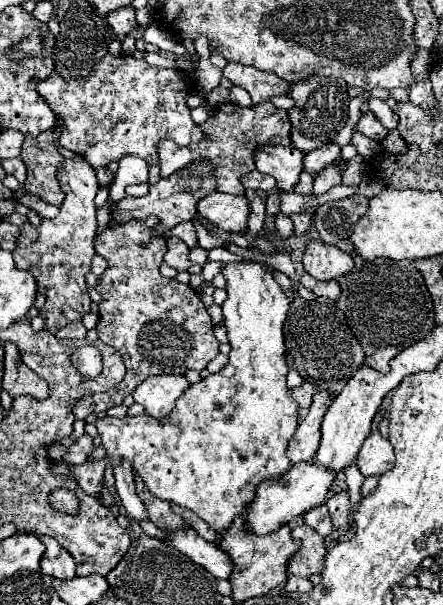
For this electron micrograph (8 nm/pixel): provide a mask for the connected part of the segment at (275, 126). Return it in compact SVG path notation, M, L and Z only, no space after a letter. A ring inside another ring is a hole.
M267 101L255 107L239 107L233 103L223 103L217 109L213 109L211 117L205 123L198 125L205 131L205 139L201 143L177 147L177 143L173 141L161 141L161 145L157 145L163 179L167 179L179 169L185 169L189 163L209 161L213 165L211 175L217 181L217 191L229 195L243 195L245 187L241 185L239 179L241 175L251 173L255 169L253 151L261 145L291 145L287 113Z

